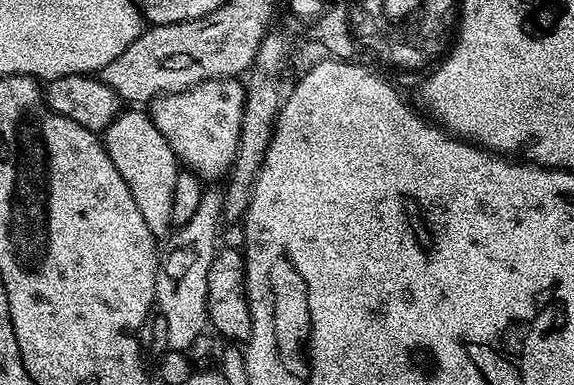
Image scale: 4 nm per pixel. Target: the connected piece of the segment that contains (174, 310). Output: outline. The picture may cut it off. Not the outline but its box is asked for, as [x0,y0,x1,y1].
[155,187,225,353]

